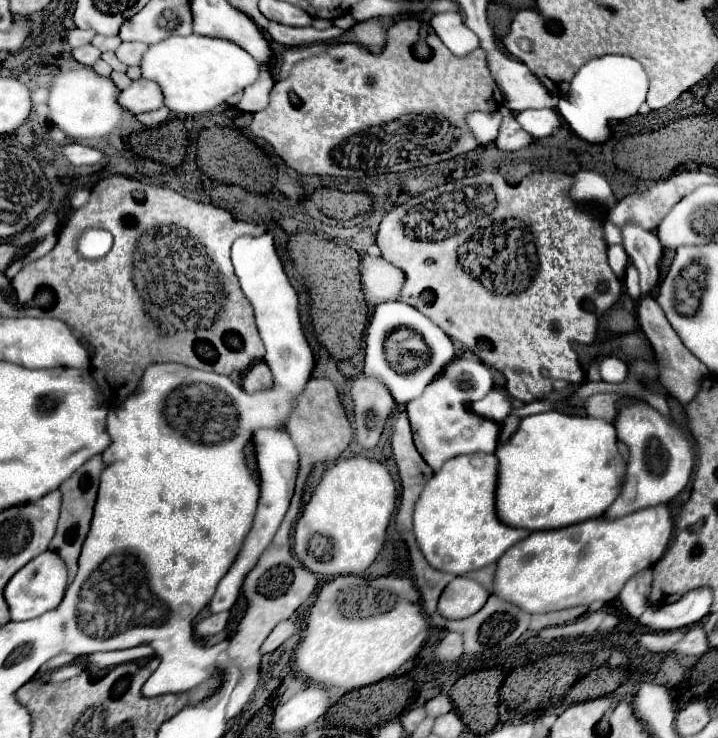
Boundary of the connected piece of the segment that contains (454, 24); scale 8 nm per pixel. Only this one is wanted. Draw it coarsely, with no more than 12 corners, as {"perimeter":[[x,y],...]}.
{"perimeter":[[436,13],[432,29],[454,55],[468,55],[480,45],[460,13]]}

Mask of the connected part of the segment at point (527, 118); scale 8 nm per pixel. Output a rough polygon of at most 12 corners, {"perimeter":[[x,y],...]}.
{"perimeter":[[554,109],[520,111],[516,119],[536,139],[562,125]]}

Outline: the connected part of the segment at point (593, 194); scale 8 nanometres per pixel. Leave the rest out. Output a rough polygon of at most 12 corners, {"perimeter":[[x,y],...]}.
{"perimeter":[[578,171],[570,197],[616,205],[608,181],[592,171]]}

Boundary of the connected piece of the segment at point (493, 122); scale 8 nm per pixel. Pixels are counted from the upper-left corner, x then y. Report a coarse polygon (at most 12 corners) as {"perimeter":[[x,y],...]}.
{"perimeter":[[472,113],[468,117],[474,137],[482,145],[496,139],[502,115]]}

